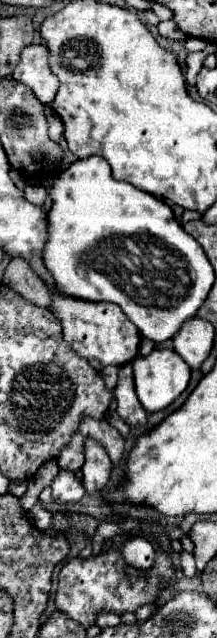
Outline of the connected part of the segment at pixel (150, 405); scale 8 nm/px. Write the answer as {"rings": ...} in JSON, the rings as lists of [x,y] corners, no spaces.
{"rings":[[[156,348],[148,356],[134,358],[132,368],[134,368],[136,394],[146,412],[158,412],[168,404],[172,404],[172,400],[186,390],[190,380],[190,366],[184,362],[184,358],[180,358],[174,350],[168,350],[168,348],[162,348],[162,350]]]}

